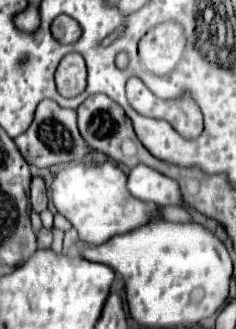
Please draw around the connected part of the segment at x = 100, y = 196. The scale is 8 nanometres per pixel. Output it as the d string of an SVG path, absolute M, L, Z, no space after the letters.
M75 161L57 171L49 187L55 209L65 219L71 221L71 225L79 231L79 239L89 245L99 245L109 241L113 235L127 233L153 219L153 211L157 207L139 201L131 193L127 193L125 181L127 175L111 161L105 163Z

